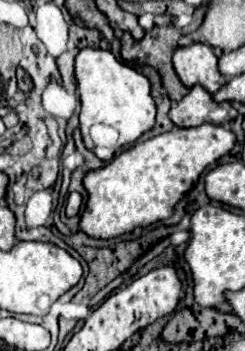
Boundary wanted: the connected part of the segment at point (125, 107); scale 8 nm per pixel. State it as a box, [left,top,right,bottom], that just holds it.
[74,47,156,161]

